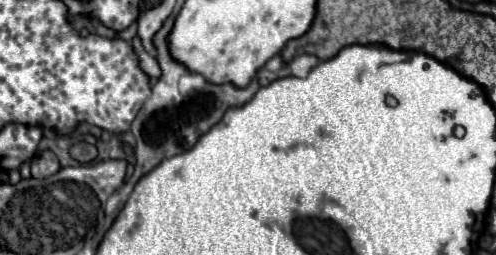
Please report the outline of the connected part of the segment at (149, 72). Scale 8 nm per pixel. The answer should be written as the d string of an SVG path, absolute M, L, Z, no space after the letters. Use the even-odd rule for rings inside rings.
M137 35L131 39L131 45L133 45L135 55L137 55L137 59L139 59L139 67L141 67L141 71L143 71L151 81L155 81L155 79L161 75L161 69L159 69L155 57L149 55L149 53L145 51L145 47L143 47L143 43L141 43L141 39L139 39Z

